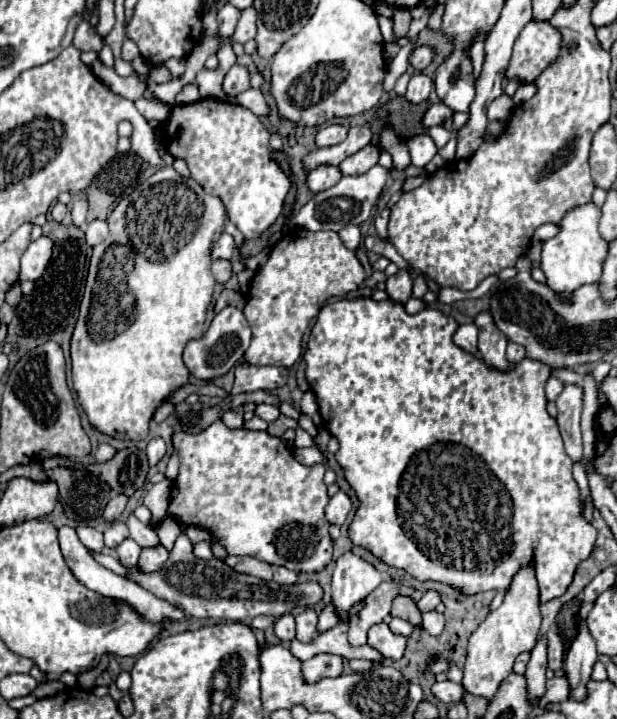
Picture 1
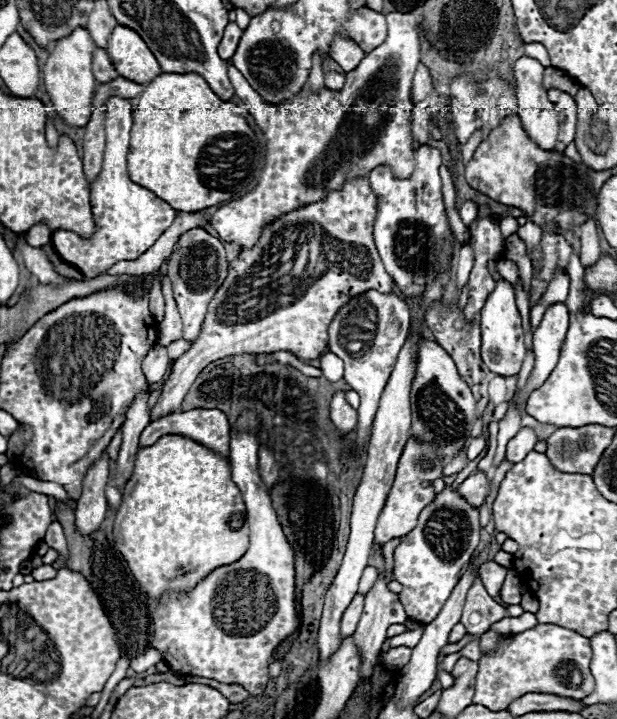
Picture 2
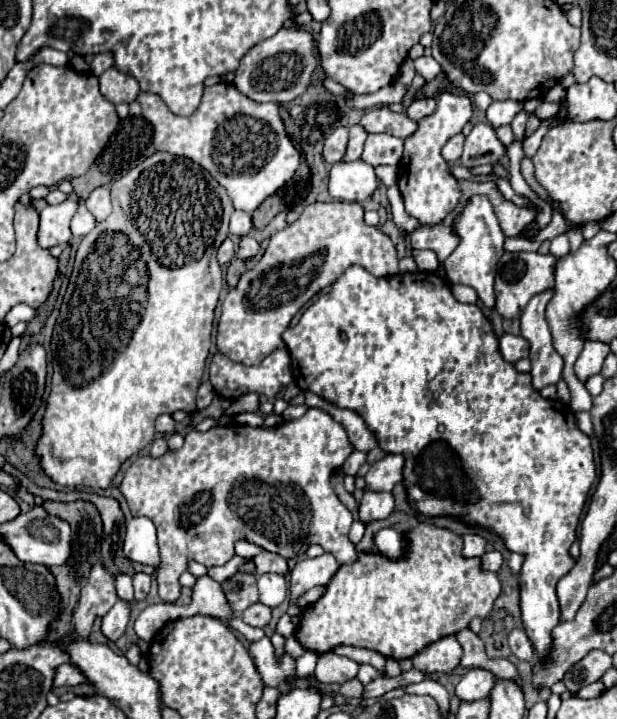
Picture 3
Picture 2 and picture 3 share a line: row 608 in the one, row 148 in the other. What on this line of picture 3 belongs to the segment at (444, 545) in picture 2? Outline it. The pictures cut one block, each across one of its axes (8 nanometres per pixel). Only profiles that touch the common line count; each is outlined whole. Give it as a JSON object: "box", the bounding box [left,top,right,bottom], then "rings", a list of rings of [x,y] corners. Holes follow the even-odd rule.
{"box":[398,92,472,224],"rings":[[[444,92],[438,98],[436,112],[420,120],[418,130],[404,142],[404,156],[398,164],[398,188],[402,192],[408,216],[426,224],[436,224],[444,220],[444,216],[458,204],[460,188],[456,188],[458,184],[456,178],[448,174],[448,164],[440,156],[440,148],[446,144],[448,138],[462,132],[464,124],[470,118],[472,118],[470,98]]]}

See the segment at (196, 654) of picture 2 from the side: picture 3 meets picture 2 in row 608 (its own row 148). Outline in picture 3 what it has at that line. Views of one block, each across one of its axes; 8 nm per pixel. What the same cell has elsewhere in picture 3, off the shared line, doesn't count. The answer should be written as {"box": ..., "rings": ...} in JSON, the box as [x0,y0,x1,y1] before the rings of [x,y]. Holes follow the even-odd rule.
{"box":[136,82,300,214],"rings":[[[220,82],[220,84],[204,88],[202,102],[196,108],[196,112],[190,116],[178,116],[178,114],[170,112],[170,108],[164,104],[164,100],[158,94],[140,92],[136,96],[136,102],[142,106],[142,116],[154,128],[152,142],[154,142],[156,150],[190,158],[196,164],[200,164],[204,170],[208,170],[212,174],[212,178],[218,180],[218,184],[226,188],[236,210],[244,210],[244,212],[252,214],[268,196],[276,194],[282,186],[286,186],[290,182],[290,178],[294,176],[294,172],[298,170],[300,152],[292,146],[292,142],[284,130],[284,124],[278,114],[278,106],[276,104],[256,104],[256,102],[248,100],[244,94],[240,94],[234,88],[234,84]]]}

